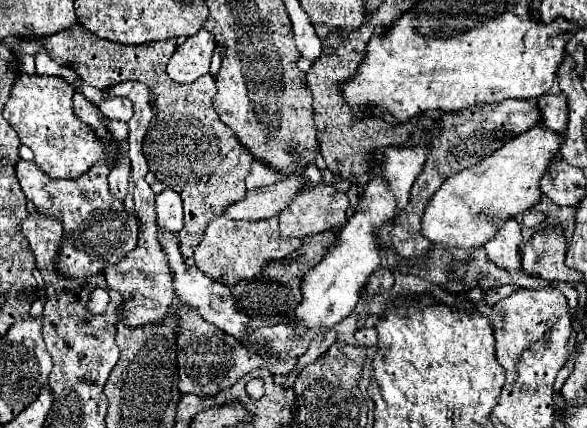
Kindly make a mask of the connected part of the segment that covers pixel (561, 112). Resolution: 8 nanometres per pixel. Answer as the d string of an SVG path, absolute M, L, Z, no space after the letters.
M541 95L537 99L537 105L541 105L541 113L545 113L545 125L547 129L557 129L559 133L565 131L565 125L569 121L569 107L567 107L567 95Z

